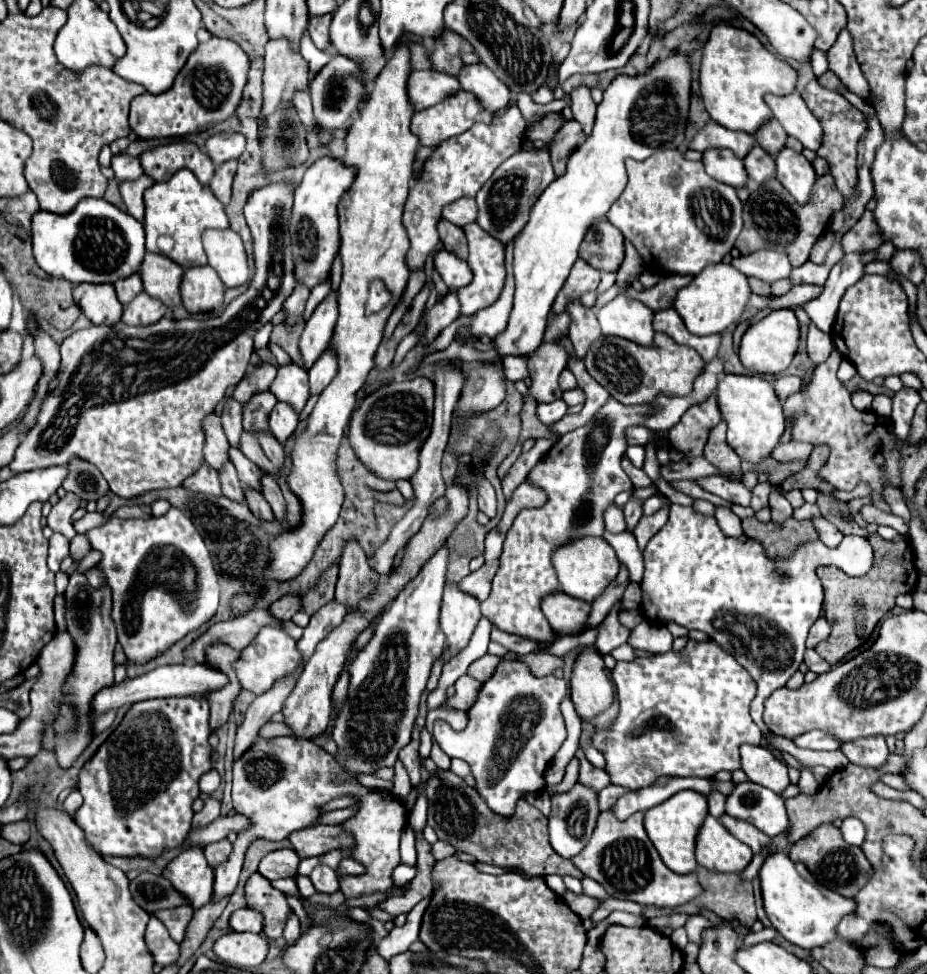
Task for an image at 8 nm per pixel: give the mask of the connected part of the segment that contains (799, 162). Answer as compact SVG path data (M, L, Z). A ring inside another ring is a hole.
M783 148L779 156L775 156L775 162L777 162L777 180L791 192L791 196L799 204L805 204L817 180L811 162L803 154L793 152L791 148Z

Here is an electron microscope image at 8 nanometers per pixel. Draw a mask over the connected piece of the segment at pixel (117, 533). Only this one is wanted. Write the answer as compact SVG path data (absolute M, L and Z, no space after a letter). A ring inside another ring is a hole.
M175 506L167 514L147 520L119 520L113 518L99 528L87 532L93 550L101 552L101 570L87 572L87 578L93 586L107 582L113 592L113 620L117 626L119 642L125 650L125 656L133 662L147 662L167 650L171 644L181 640L187 632L197 630L201 624L213 618L219 604L219 582L217 572L211 562L211 554L193 526L193 522Z

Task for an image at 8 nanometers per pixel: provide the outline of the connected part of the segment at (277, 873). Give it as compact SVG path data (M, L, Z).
M293 848L285 850L275 850L267 854L261 864L259 864L259 874L263 874L267 880L279 880L279 878L289 878L297 876L297 866L301 858Z

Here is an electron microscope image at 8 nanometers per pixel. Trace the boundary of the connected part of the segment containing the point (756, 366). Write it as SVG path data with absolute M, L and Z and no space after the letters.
M791 308L773 310L757 324L749 326L741 338L739 358L741 364L755 374L781 374L789 368L799 350L799 320Z

